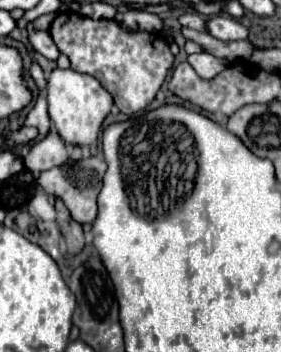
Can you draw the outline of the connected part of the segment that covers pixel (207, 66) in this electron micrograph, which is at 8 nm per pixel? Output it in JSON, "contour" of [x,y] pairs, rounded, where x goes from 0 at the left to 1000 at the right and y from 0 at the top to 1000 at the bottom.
{"contour":[[[680,151],[665,156],[665,173],[673,185],[701,202],[708,219],[730,219],[730,224],[758,224],[772,207],[786,207],[786,196],[801,196],[808,173],[801,168],[772,168],[744,151]]]}

